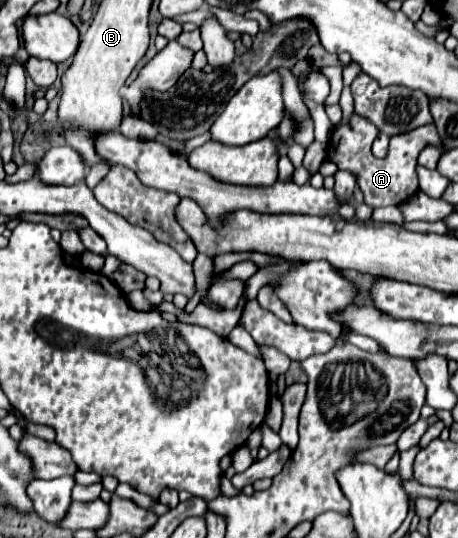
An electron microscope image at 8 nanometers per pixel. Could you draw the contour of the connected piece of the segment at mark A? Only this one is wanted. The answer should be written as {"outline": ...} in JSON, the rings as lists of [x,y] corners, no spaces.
{"outline":[[[352,113],[350,121],[344,125],[338,125],[330,137],[328,145],[328,157],[338,165],[338,169],[350,169],[358,177],[358,187],[364,195],[364,203],[370,207],[388,207],[404,203],[408,197],[419,191],[419,181],[416,173],[417,159],[420,151],[426,145],[440,145],[440,137],[436,133],[434,125],[422,125],[402,135],[392,135],[388,145],[388,155],[384,159],[374,157],[372,144],[378,136],[378,129],[374,123],[358,113]]]}

